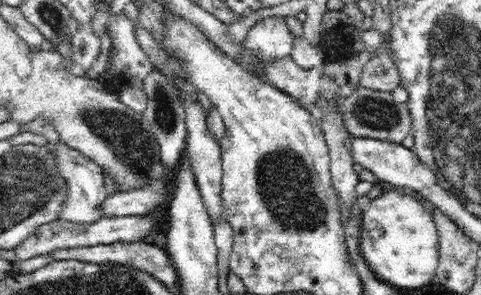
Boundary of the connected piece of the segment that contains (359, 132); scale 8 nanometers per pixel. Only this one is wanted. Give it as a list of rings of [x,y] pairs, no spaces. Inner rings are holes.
[[[372,89],[355,90],[350,97],[344,99],[342,116],[348,131],[354,136],[388,140],[397,144],[412,132],[409,102],[397,103],[392,92],[375,91]]]

